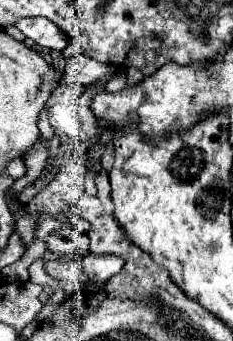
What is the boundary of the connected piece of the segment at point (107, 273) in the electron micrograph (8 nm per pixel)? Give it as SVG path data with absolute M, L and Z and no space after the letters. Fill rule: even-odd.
M89 255L87 259L83 259L83 271L89 277L85 287L99 281L107 281L111 275L119 273L121 267L123 267L123 259L117 255L103 255L103 257Z

